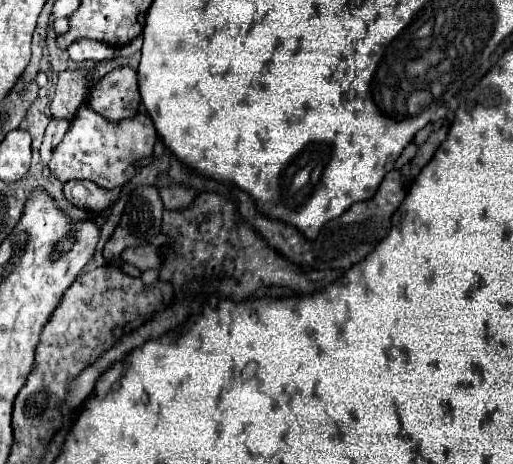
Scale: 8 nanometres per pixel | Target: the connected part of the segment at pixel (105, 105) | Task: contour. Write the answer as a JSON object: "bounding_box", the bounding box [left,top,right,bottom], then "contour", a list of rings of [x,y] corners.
{"bounding_box":[88,66,140,120],"contour":[[[122,66],[106,74],[90,88],[88,104],[108,120],[122,120],[138,114],[140,94],[136,70]]]}

